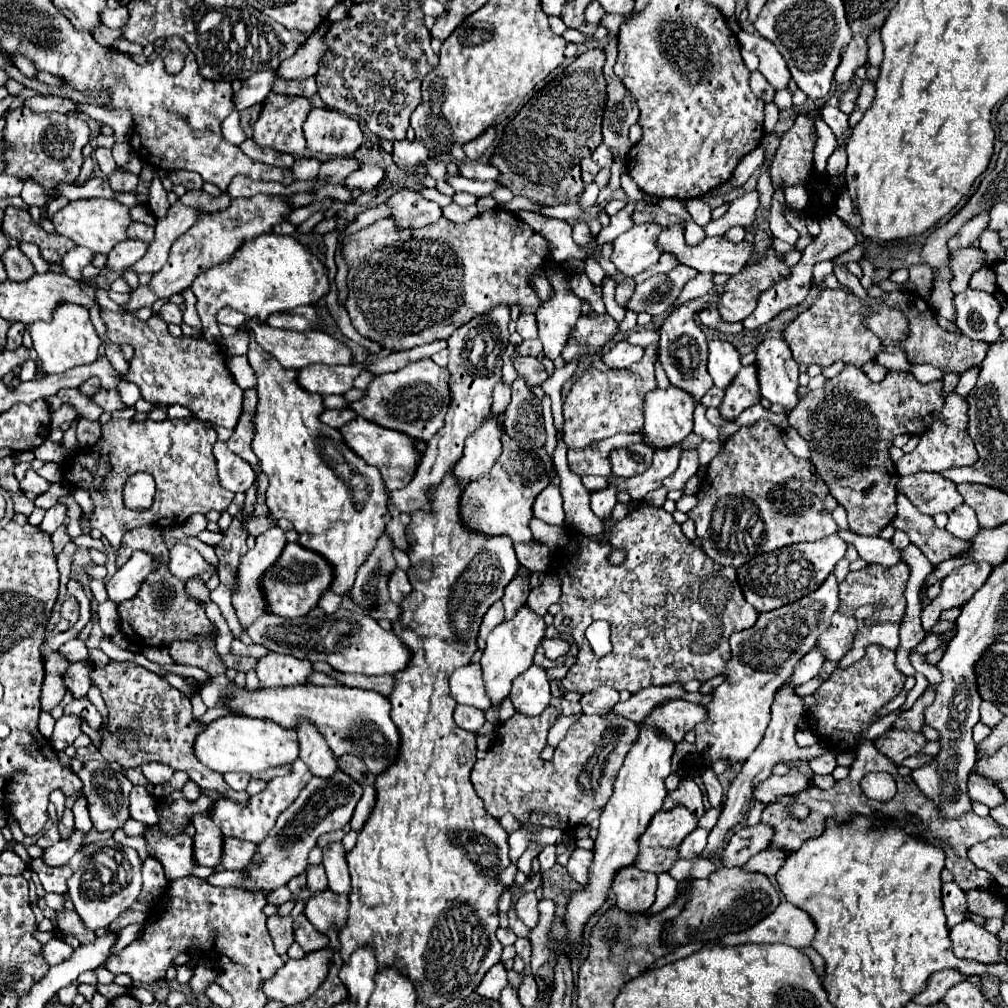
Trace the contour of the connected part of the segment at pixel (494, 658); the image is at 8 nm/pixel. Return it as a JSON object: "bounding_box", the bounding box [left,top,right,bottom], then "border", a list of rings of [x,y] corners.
{"bounding_box":[481,603,545,705],"border":[[[527,603],[525,607],[521,607],[521,611],[517,611],[513,619],[503,621],[501,625],[495,627],[495,631],[491,631],[491,635],[487,637],[487,647],[481,657],[481,667],[483,667],[487,695],[491,697],[493,705],[499,705],[509,695],[513,679],[533,663],[533,655],[539,641],[543,639],[543,631],[545,631],[543,617],[537,615]]]}

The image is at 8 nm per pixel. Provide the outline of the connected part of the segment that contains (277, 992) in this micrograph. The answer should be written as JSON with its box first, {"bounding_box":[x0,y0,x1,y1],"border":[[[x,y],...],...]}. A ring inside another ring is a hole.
{"bounding_box":[261,949,333,1005],"border":[[[319,949],[307,953],[299,961],[291,959],[269,981],[265,981],[261,989],[269,999],[283,1001],[285,1005],[301,1003],[309,995],[313,995],[325,981],[333,961],[333,953],[333,949]]]}

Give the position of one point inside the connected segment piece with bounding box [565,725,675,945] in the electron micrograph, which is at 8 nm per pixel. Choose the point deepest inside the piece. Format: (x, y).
(639, 791)

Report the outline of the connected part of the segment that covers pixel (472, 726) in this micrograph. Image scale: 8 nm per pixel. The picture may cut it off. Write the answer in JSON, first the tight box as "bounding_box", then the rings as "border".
{"bounding_box":[455,705,485,733],"border":[[[457,705],[455,709],[455,721],[461,729],[467,729],[471,733],[479,731],[485,725],[485,713],[475,709],[475,707],[465,707],[465,705]]]}

